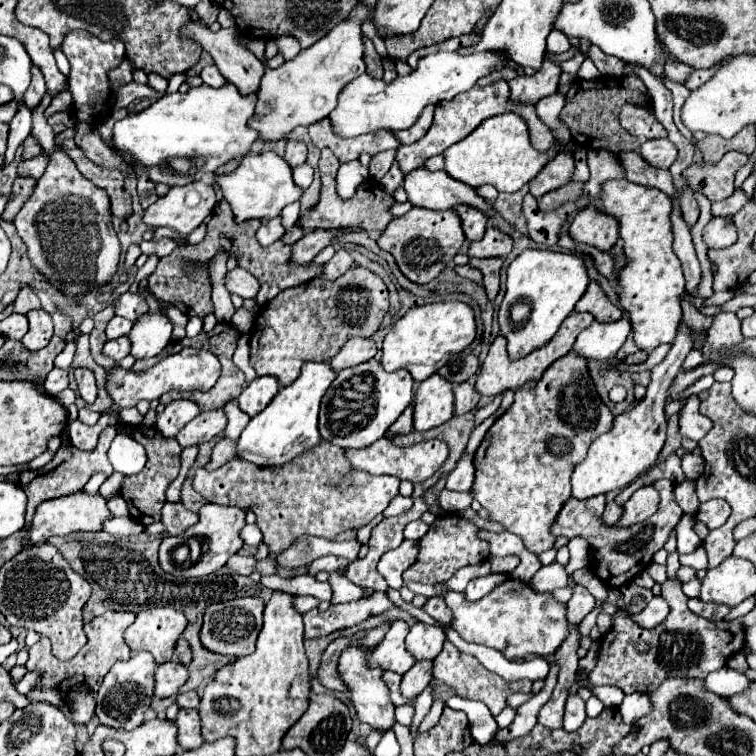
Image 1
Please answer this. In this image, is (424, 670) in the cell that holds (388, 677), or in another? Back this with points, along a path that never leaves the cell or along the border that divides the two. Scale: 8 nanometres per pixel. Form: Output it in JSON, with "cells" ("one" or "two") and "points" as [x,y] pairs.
{"cells":"two","points":[[402,677],[400,685],[401,696],[403,696],[403,698],[406,698],[407,700],[415,699]]}

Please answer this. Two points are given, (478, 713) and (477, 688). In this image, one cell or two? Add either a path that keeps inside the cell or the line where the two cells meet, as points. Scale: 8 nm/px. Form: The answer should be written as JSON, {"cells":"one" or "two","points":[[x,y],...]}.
{"cells":"two","points":[[456,695],[467,700],[483,702],[483,704],[485,704],[485,706],[489,708],[491,714],[495,717]]}

